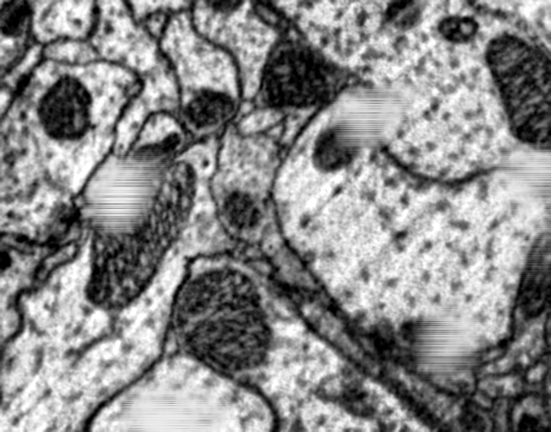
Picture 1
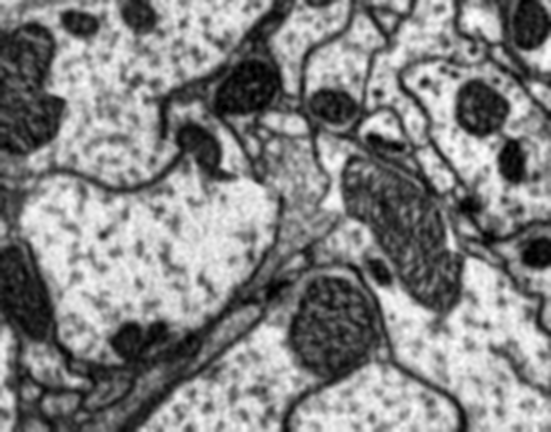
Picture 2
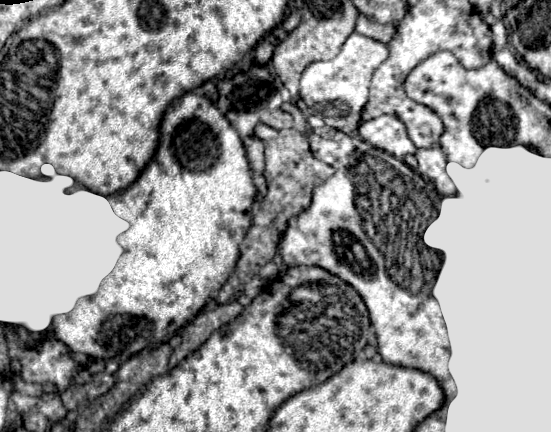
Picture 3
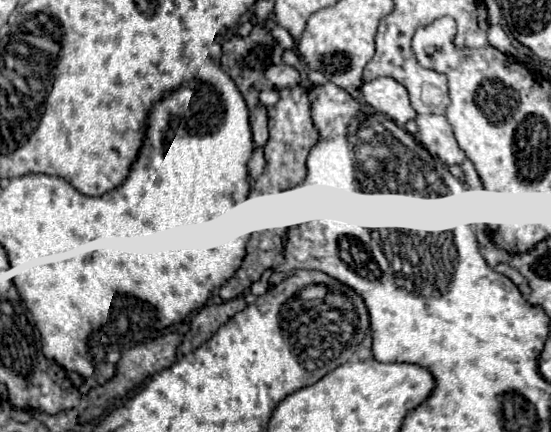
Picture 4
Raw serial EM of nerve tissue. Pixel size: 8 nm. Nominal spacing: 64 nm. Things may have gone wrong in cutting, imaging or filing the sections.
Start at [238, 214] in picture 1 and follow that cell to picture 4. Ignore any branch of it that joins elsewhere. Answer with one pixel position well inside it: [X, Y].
[291, 134]

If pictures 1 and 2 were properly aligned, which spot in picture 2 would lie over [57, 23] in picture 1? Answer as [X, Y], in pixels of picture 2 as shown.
[487, 30]

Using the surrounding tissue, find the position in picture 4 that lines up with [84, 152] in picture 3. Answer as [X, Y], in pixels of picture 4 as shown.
[75, 148]

